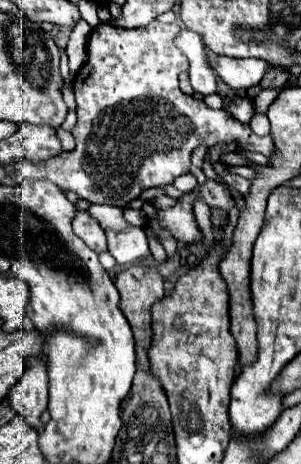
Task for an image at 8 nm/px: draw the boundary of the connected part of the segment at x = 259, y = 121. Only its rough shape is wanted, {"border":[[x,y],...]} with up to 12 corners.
{"border":[[256,114],[249,125],[255,134],[267,135],[270,122],[266,114]]}

